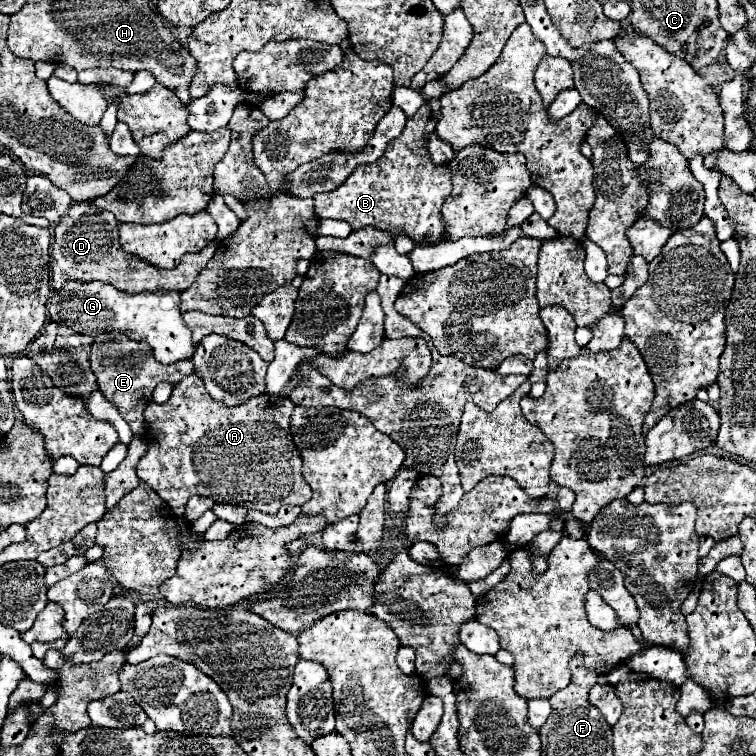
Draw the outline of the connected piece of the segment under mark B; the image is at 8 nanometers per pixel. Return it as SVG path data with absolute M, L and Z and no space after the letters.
M424 104L412 118L406 120L404 132L388 144L386 152L376 162L358 166L340 188L316 194L316 216L344 220L352 226L352 230L376 226L380 230L388 230L392 236L396 236L402 230L414 242L440 242L440 236L444 232L440 208L452 192L452 180L446 164L434 166L430 160L424 132L428 118L432 118L432 112L428 104Z

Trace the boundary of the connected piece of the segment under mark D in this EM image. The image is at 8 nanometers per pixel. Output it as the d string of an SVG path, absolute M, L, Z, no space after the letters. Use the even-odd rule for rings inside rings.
M78 202L68 208L62 216L60 224L52 234L52 288L60 290L66 280L100 280L112 284L124 292L166 292L166 290L186 290L198 276L198 272L206 266L206 262L216 252L214 242L208 244L202 252L188 254L180 260L180 264L172 270L156 268L138 256L132 256L122 250L118 236L118 222L112 212L96 208L94 202Z

